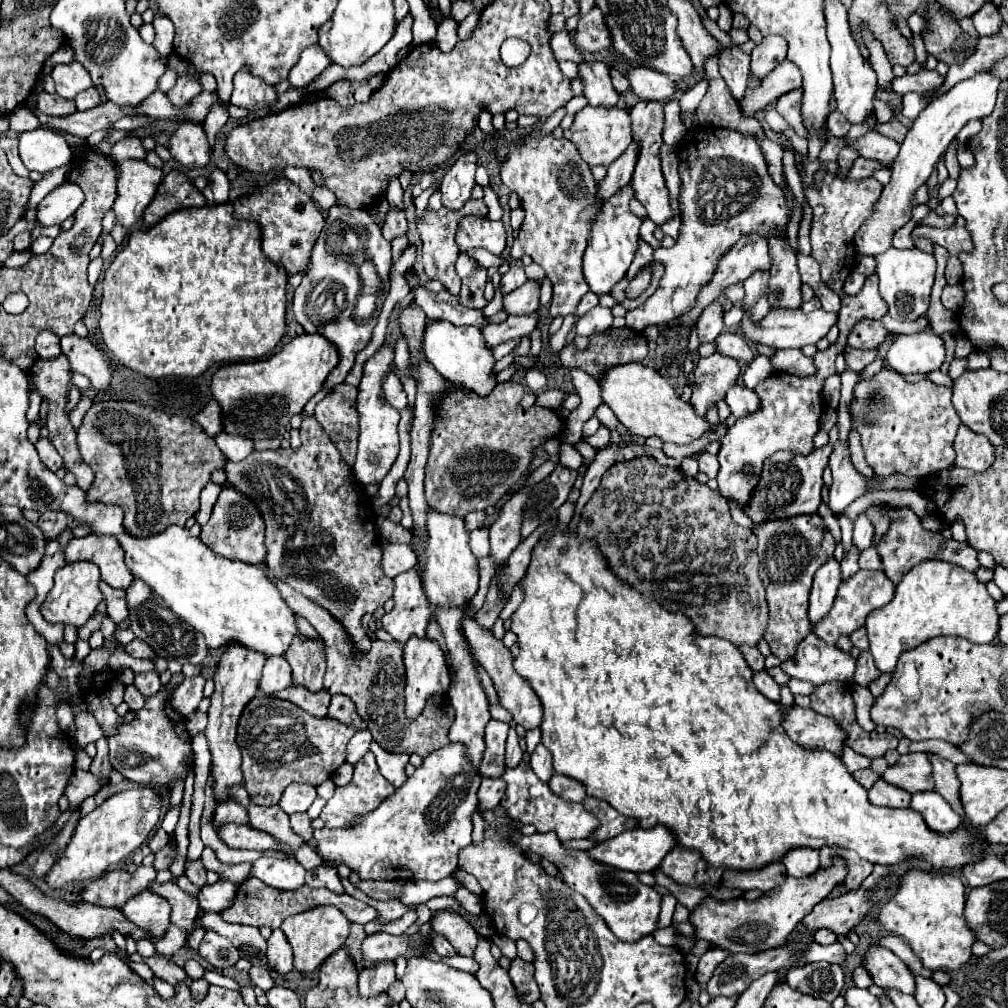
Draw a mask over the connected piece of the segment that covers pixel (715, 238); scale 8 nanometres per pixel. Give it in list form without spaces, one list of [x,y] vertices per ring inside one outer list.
[[[694,127],[686,133],[684,141],[680,143],[680,177],[682,177],[682,191],[680,191],[680,203],[682,203],[682,227],[680,237],[674,247],[666,251],[654,251],[654,259],[662,261],[666,271],[658,283],[658,289],[654,291],[648,301],[644,301],[642,307],[636,307],[626,313],[626,327],[634,331],[642,331],[648,325],[670,325],[674,319],[682,317],[682,313],[688,313],[694,307],[694,301],[698,297],[698,289],[710,281],[714,269],[718,267],[718,261],[724,253],[728,253],[740,237],[758,233],[760,237],[768,239],[774,233],[786,235],[786,223],[788,223],[788,205],[786,195],[778,185],[774,185],[768,169],[766,169],[766,157],[762,157],[762,149],[758,149],[758,143],[754,143],[754,137],[742,137],[742,133],[730,131],[730,129],[702,129],[694,131]]]

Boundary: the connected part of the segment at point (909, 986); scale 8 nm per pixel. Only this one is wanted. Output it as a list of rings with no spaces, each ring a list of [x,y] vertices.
[[[870,947],[862,965],[872,975],[874,983],[882,989],[898,989],[902,993],[914,993],[914,975],[906,963],[890,949]]]

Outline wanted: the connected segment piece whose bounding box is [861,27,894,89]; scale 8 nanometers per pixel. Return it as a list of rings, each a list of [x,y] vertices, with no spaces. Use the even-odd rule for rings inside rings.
[[[862,27],[861,34],[863,39],[866,39],[866,47],[870,51],[870,63],[872,67],[876,69],[876,75],[878,75],[878,85],[882,89],[890,87],[890,83],[894,81],[894,73],[892,73],[892,65],[888,61],[888,57],[884,57],[884,49],[880,47],[878,40],[874,38],[872,33],[868,31],[865,27]]]

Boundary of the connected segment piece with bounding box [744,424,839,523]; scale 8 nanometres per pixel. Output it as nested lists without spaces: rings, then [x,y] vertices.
[[[838,424],[828,433],[829,442],[826,447],[814,449],[810,455],[800,455],[796,451],[778,451],[774,453],[766,463],[764,471],[760,477],[760,483],[746,507],[746,515],[754,523],[764,523],[768,519],[778,519],[778,517],[790,517],[790,515],[800,515],[800,513],[814,513],[818,511],[822,503],[822,471],[828,465],[828,457],[832,453],[832,443],[838,440]]]

